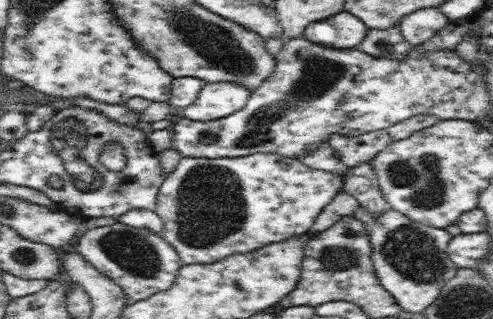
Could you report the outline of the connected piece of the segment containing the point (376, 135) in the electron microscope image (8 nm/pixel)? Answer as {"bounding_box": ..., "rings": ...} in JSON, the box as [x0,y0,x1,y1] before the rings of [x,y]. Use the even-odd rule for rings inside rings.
{"bounding_box":[329,129,391,167],"rings":[[[379,129],[363,135],[347,137],[333,134],[329,143],[336,151],[339,159],[347,167],[353,167],[363,162],[371,162],[372,159],[391,141],[387,129]]]}

